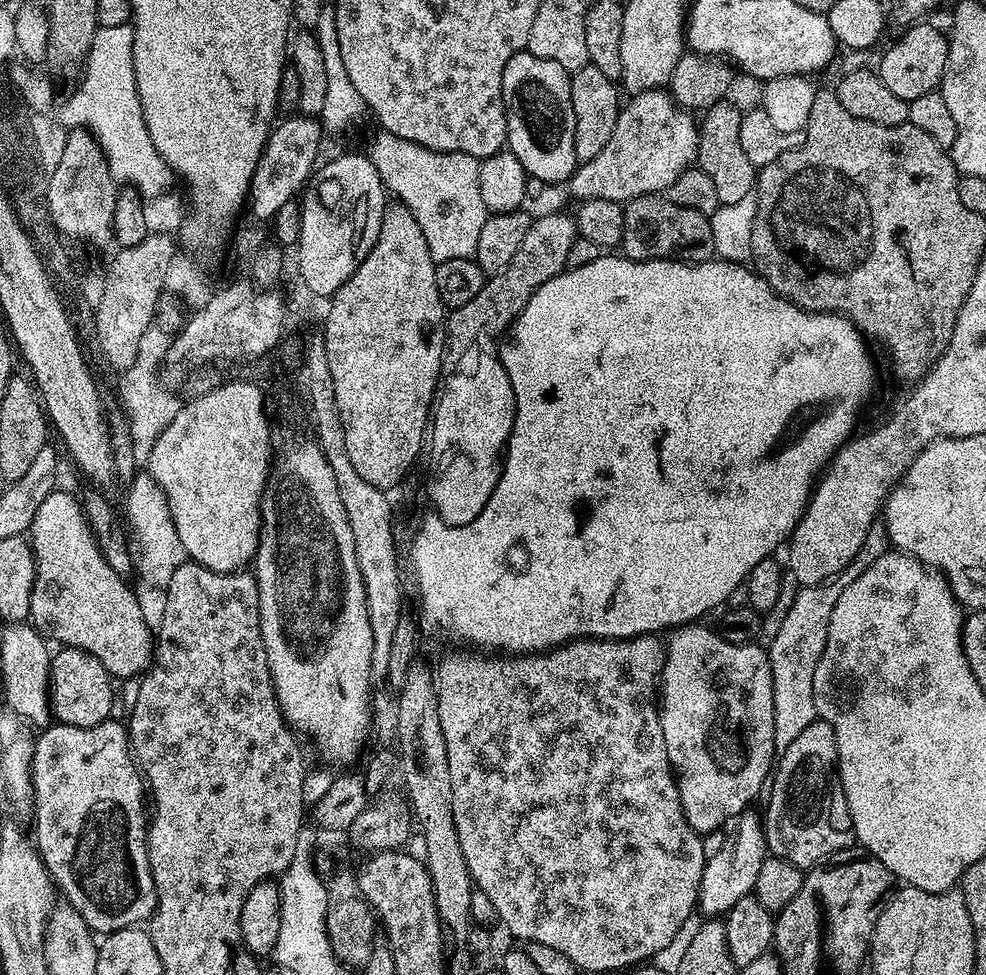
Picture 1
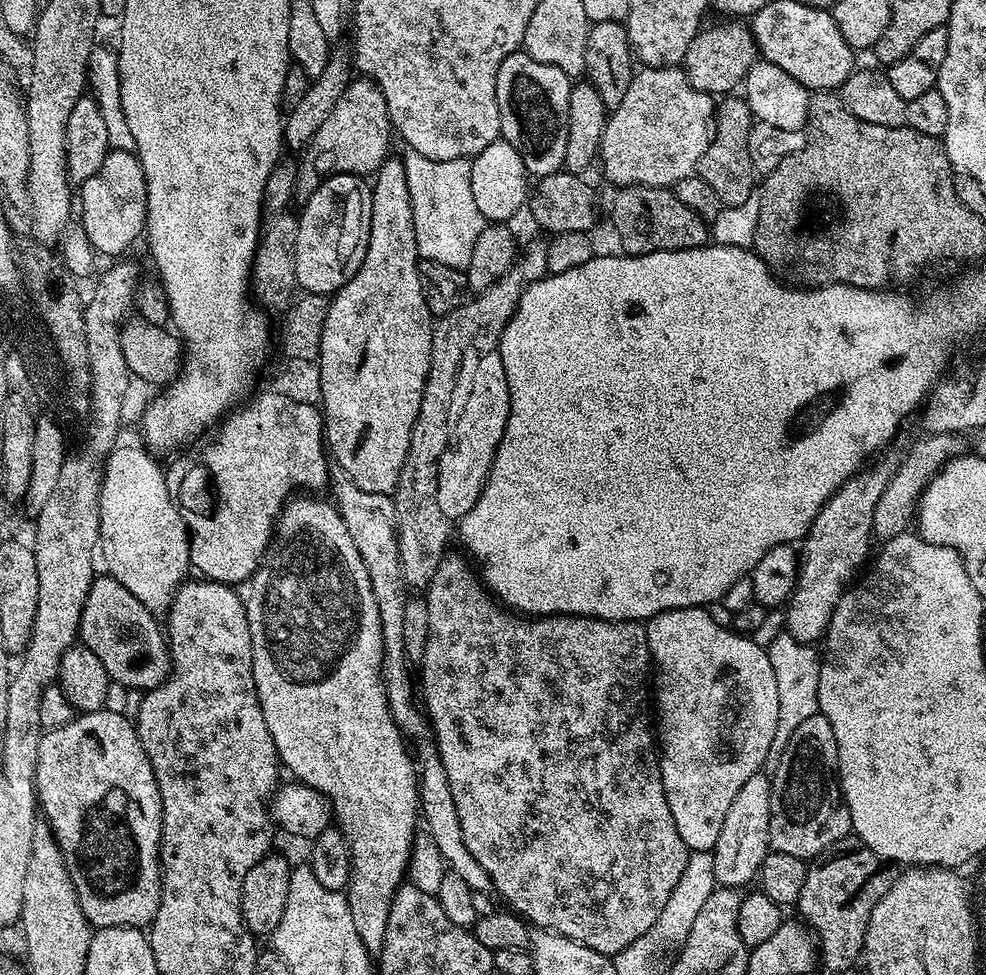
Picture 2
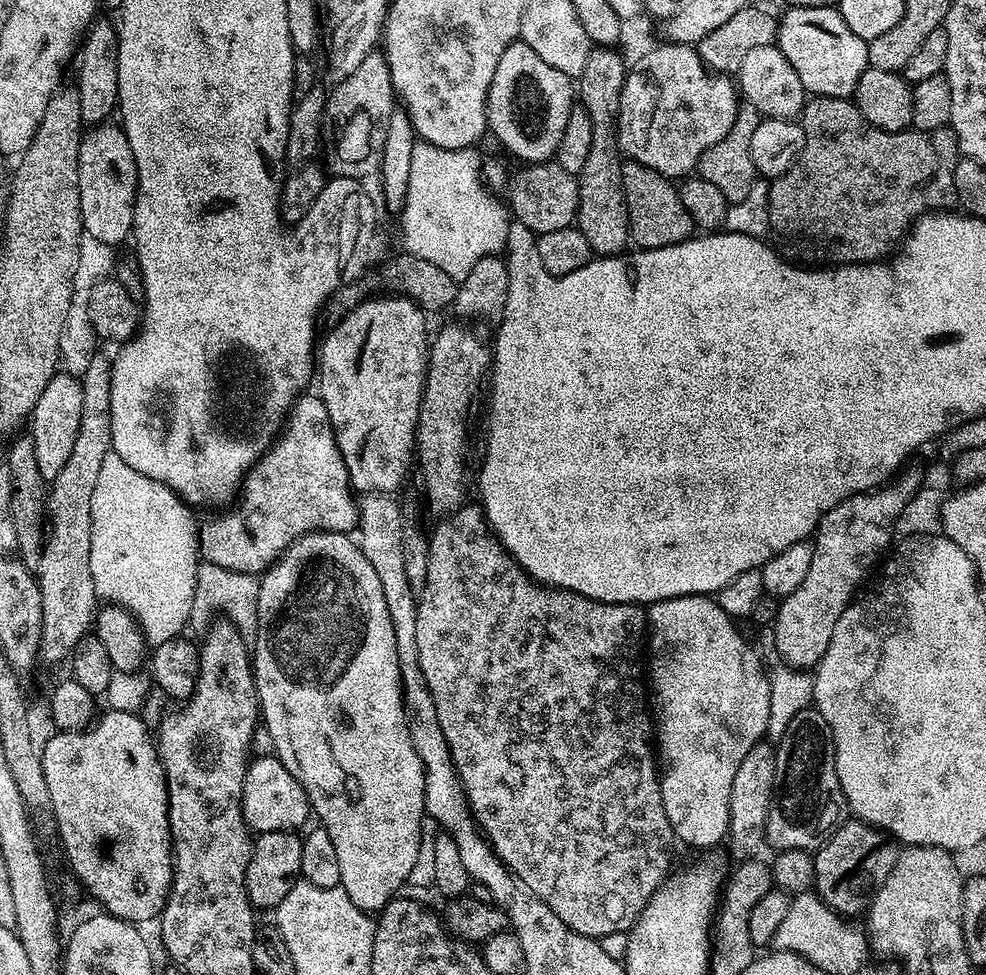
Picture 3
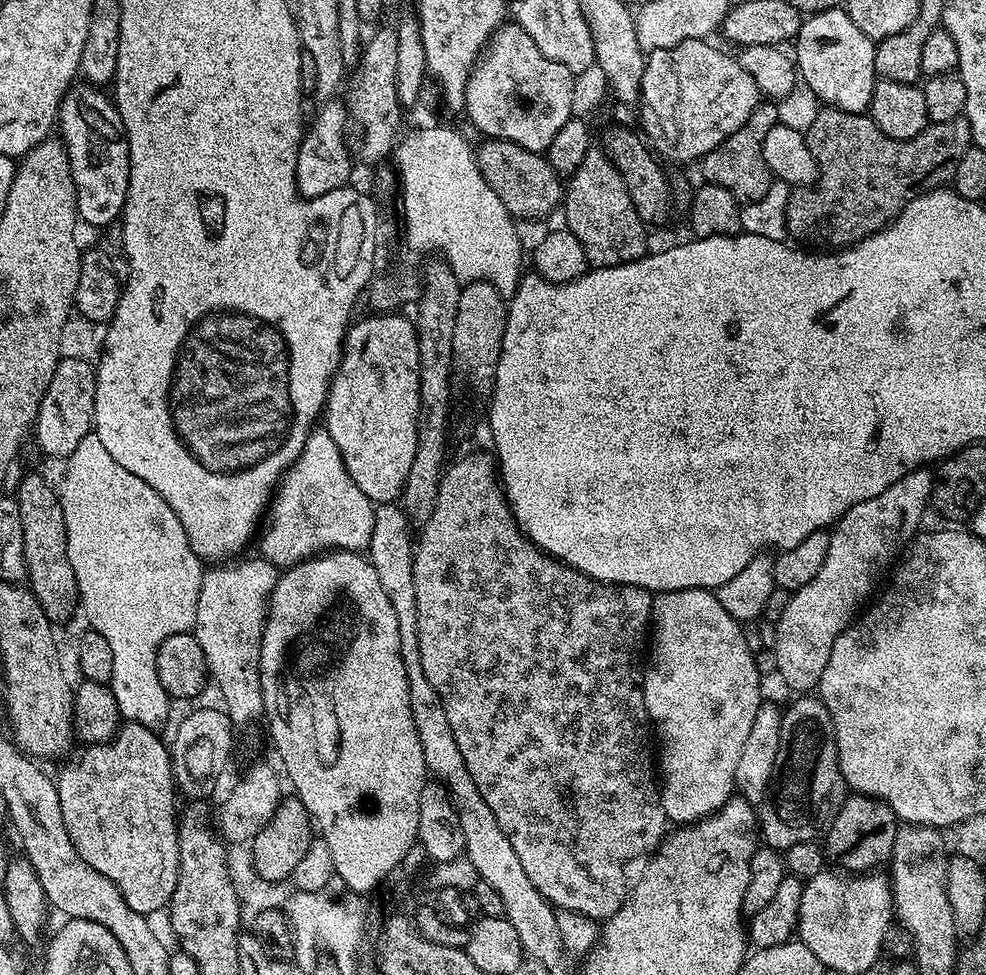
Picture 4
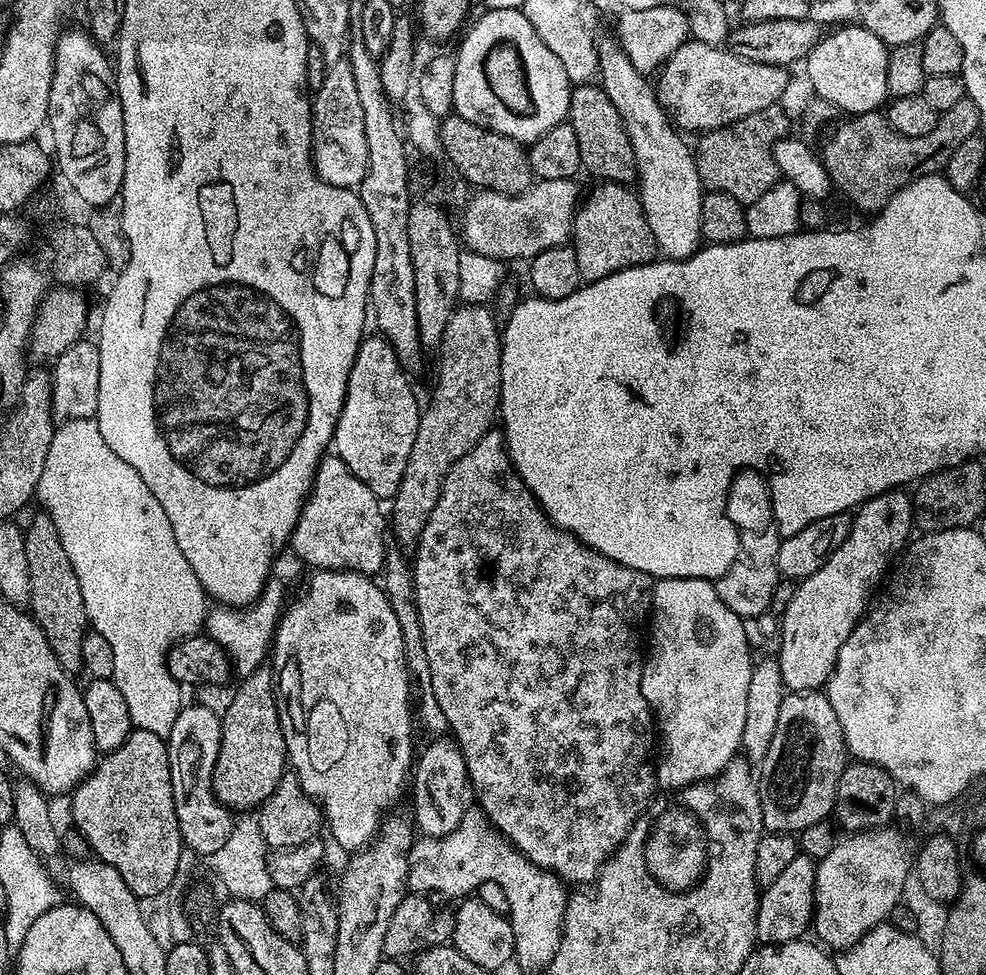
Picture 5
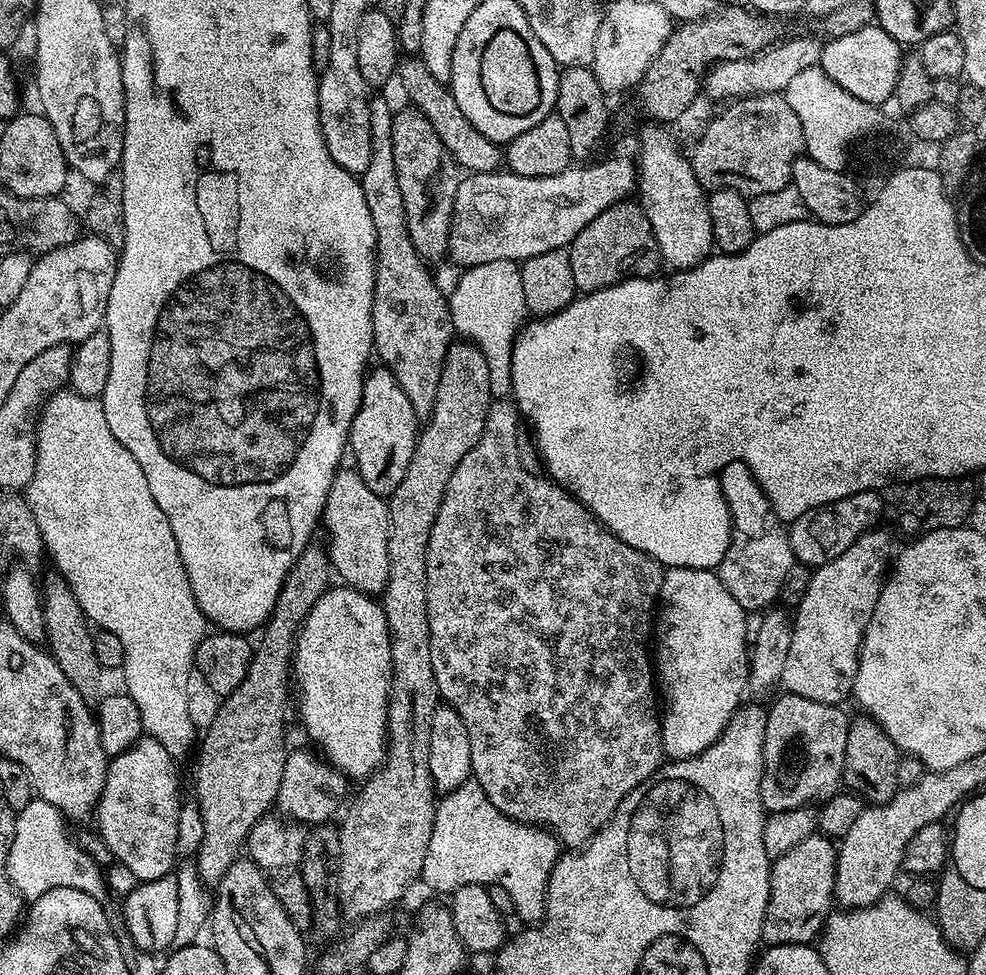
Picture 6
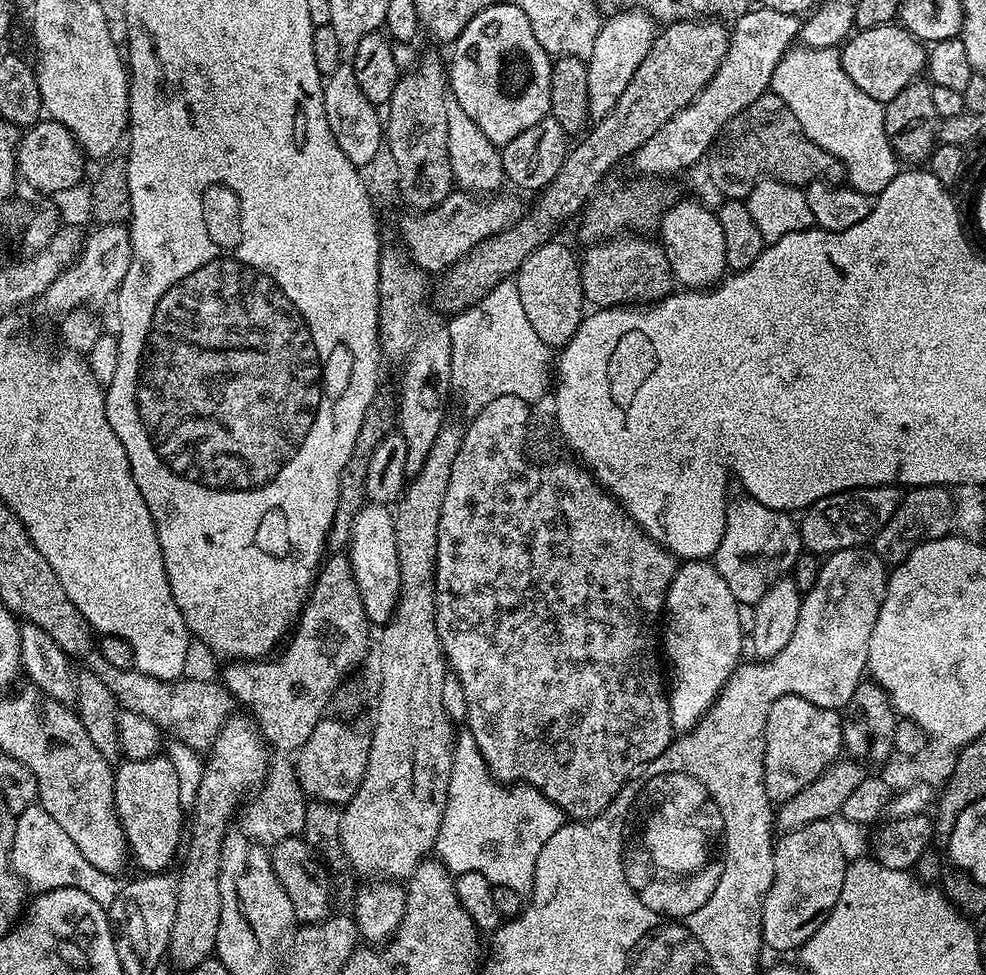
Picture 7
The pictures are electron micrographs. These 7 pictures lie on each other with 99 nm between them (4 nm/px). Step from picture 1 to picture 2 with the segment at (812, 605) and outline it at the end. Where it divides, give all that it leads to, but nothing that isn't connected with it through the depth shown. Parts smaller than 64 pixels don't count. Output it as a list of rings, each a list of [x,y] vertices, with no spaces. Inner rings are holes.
[[[933,431],[925,440],[920,440],[904,456],[904,461],[896,468],[896,473],[888,476],[886,490],[878,498],[874,506],[874,522],[872,535],[877,541],[883,542],[890,538],[898,538],[898,534],[909,531],[918,511],[920,496],[924,487],[938,475],[941,468],[956,456],[965,455],[969,451],[968,444],[959,431]],[[909,523],[909,524],[908,524]],[[786,630],[767,641],[766,651],[770,658],[770,667],[774,670],[774,678],[778,681],[778,727],[774,729],[771,759],[782,758],[782,750],[786,750],[786,742],[790,742],[790,734],[806,722],[806,718],[817,715],[818,706],[818,678],[820,677],[821,653],[811,644],[804,644],[794,638]]]

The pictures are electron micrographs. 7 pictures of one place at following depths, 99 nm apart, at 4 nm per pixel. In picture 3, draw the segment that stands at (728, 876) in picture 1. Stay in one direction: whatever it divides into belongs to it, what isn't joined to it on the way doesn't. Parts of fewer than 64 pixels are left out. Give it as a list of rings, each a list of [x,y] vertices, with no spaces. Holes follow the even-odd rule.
[[[758,742],[742,758],[742,766],[738,766],[738,774],[734,774],[734,786],[730,786],[730,822],[726,845],[737,857],[737,861],[755,857],[760,843],[765,843],[764,831],[768,825],[770,802],[774,790],[774,770],[776,769],[776,749],[771,743]]]

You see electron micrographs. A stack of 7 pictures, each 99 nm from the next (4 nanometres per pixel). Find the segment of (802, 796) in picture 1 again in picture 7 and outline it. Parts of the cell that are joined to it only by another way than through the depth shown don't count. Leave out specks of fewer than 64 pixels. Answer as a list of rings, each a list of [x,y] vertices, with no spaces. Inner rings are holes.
[[[783,696],[770,706],[764,731],[764,785],[769,800],[794,798],[835,764],[844,747],[844,721],[835,708],[814,706],[801,696]]]

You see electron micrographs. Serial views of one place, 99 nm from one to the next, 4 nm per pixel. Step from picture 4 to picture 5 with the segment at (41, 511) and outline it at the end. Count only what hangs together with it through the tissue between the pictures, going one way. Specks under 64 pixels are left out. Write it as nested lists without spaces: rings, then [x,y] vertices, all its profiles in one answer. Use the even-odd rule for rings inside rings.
[[[47,514],[36,516],[26,524],[24,541],[26,563],[30,569],[28,604],[32,617],[38,626],[42,626],[50,642],[50,650],[54,650],[63,668],[70,674],[76,674],[76,671],[79,673],[84,667],[82,638],[86,638],[90,630],[90,621],[82,602],[82,586],[78,586],[78,574],[74,574],[74,566],[70,566],[70,557],[66,554],[66,546],[62,546],[58,526],[54,526],[52,517]]]

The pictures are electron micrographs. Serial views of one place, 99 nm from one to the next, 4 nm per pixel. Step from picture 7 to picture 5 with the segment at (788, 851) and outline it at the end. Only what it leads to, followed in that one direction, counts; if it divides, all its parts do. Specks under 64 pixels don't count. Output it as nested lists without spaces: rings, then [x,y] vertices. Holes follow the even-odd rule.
[[[797,854],[794,862],[789,862],[778,874],[778,882],[763,889],[759,893],[756,905],[756,939],[761,945],[785,944],[791,940],[801,939],[804,931],[812,928],[812,911],[814,902],[814,886],[816,885],[817,861],[809,856]]]

